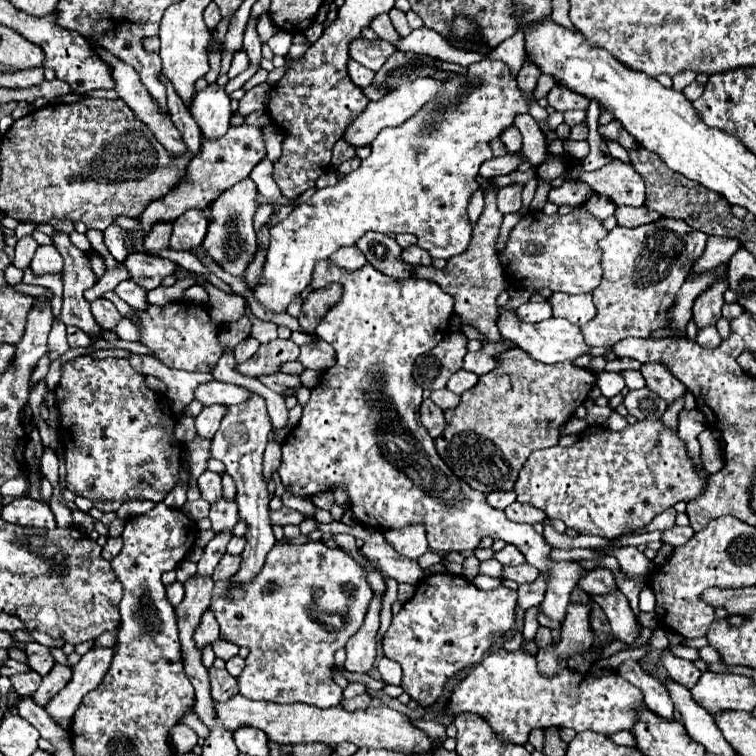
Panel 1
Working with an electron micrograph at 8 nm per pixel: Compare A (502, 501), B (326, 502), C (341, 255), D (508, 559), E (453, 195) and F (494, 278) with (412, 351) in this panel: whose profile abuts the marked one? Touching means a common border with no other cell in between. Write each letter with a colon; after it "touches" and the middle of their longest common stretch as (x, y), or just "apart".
A: touches (491, 505)
B: touches (320, 492)
C: touches (344, 268)
D: touches (518, 549)
E: touches (313, 269)
F: touches (441, 290)

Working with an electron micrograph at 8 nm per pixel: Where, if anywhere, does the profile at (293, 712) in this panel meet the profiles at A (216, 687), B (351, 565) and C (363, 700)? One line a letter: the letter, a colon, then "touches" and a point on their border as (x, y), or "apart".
A: touches (226, 700)
B: touches (287, 703)
C: touches (356, 708)

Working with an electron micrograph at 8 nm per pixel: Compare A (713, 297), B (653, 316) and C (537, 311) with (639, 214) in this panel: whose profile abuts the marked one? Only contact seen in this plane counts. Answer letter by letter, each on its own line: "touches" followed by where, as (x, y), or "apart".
A: apart
B: touches (641, 225)
C: apart

